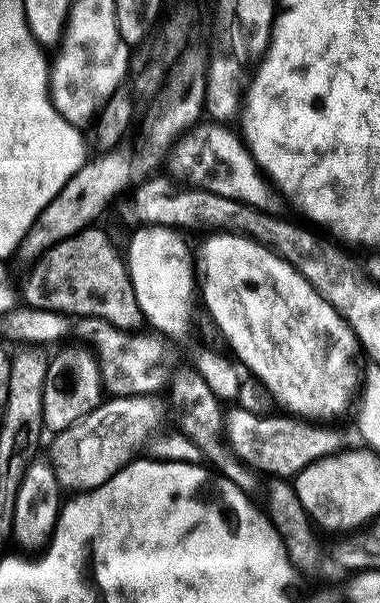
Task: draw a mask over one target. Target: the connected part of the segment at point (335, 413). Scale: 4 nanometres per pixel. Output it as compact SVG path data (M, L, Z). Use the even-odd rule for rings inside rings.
M214 231L207 237L210 238L202 246L197 246L196 249L197 268L199 270L206 269L206 274L203 277L201 274L200 277L200 301L201 304L202 301L206 304L206 309L210 312L210 317L214 320L215 327L222 332L223 339L230 344L231 351L229 350L229 352L237 358L241 368L243 370L250 369L246 370L249 376L255 377L260 383L264 383L264 387L268 387L268 391L274 396L275 402L281 408L282 405L286 408L283 410L287 414L315 423L334 423L337 422L337 417L344 416L349 409L351 412L352 406L356 401L356 392L360 387L360 365L358 369L360 346L358 336L352 331L349 323L339 315L336 307L332 307L332 303L328 303L324 299L324 295L320 295L320 291L316 291L316 287L312 287L312 283L308 283L308 279L304 279L304 275L300 275L300 271L296 271L296 267L292 267L292 263L288 263L275 249L269 249L268 246L261 245L253 237L245 237L242 233L228 233L225 231Z

